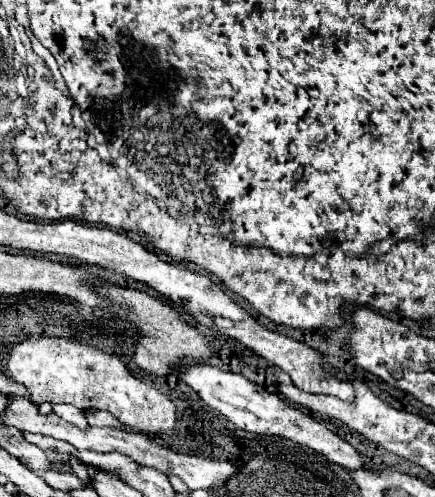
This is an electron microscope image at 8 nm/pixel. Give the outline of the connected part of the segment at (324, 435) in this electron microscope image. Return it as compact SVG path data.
M196 364L190 366L182 372L182 380L214 410L222 412L230 422L234 422L238 428L246 430L246 432L256 432L256 434L270 434L270 436L280 436L280 438L290 438L298 444L304 444L320 454L324 454L328 460L348 468L348 470L360 470L366 468L364 456L352 446L348 444L344 438L340 438L338 434L334 434L332 430L328 430L322 422L302 414L300 410L292 408L290 404L286 404L278 394L268 392L264 386L258 386L250 380L246 380L240 374L232 374L232 372L224 372L220 368L208 366L208 364Z

